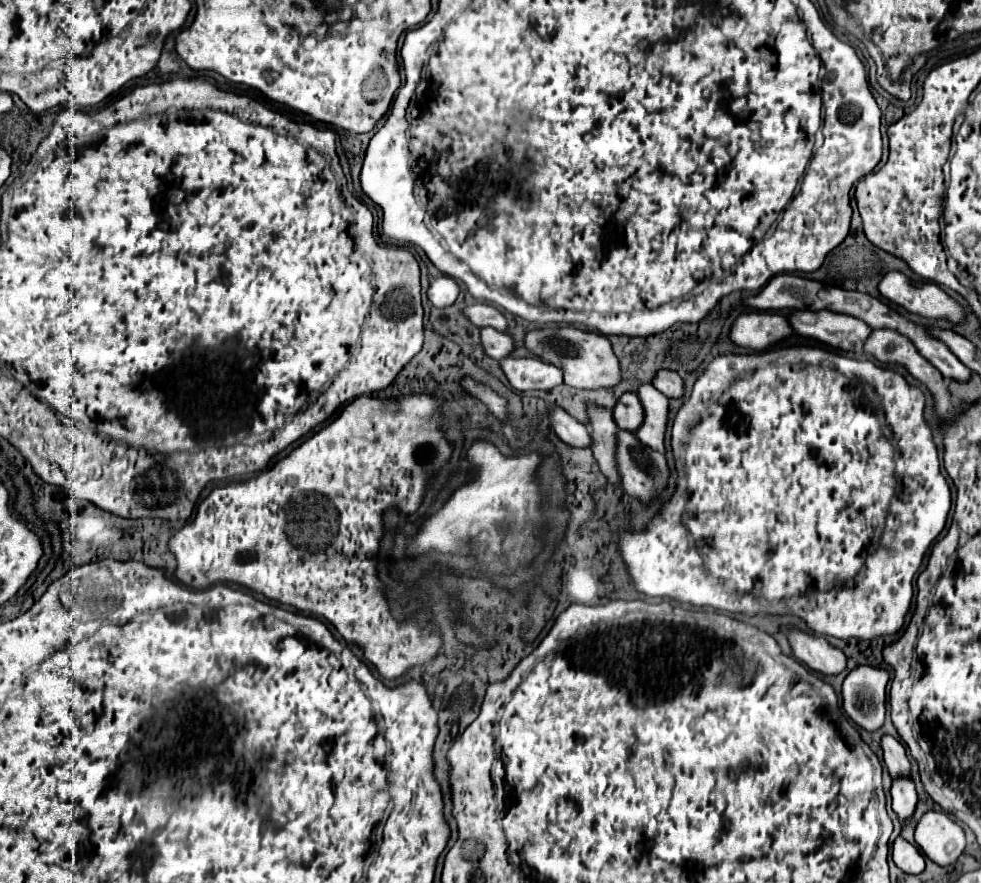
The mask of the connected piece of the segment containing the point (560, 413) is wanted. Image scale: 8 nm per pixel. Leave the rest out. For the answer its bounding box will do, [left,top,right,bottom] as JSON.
[549,405,589,447]

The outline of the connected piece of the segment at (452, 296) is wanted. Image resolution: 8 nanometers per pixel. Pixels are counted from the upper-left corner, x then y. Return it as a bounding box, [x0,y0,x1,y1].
[427,275,460,307]

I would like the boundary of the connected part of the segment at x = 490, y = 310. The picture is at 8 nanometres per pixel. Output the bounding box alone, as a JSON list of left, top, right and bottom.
[461,303,507,331]

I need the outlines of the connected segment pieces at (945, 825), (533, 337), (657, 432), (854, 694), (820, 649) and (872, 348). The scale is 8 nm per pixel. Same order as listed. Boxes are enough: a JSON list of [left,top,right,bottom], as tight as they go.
[[915,811,965,867],[523,327,619,389],[635,383,669,453],[843,665,889,731],[789,631,847,675],[865,329,951,417]]

